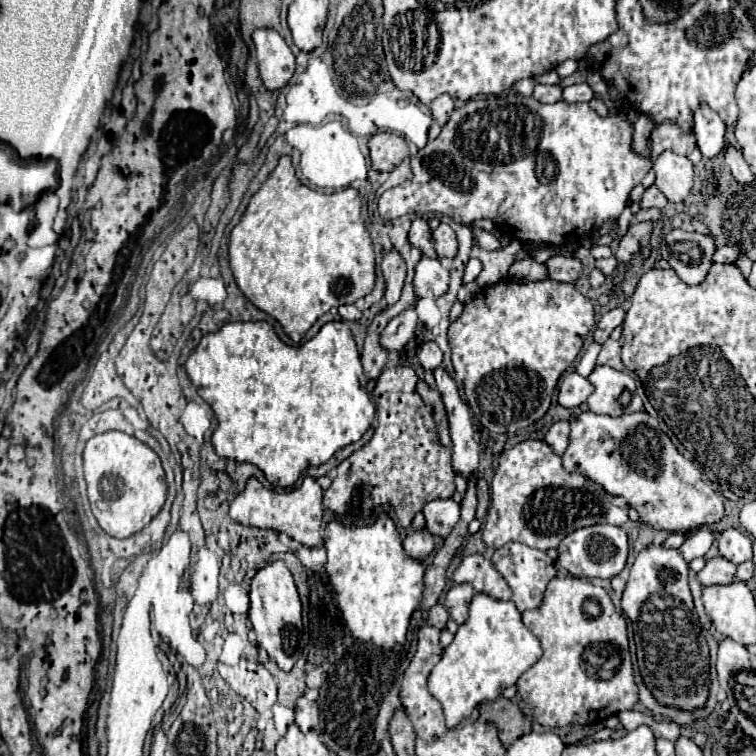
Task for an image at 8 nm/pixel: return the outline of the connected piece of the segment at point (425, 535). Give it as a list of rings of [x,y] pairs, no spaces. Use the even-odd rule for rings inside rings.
[[[423,527],[423,529],[411,529],[403,541],[405,551],[409,551],[409,555],[413,557],[427,557],[435,543],[433,543],[433,535]]]

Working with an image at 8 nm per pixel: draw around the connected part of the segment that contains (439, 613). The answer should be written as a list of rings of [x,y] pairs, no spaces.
[[[435,605],[435,607],[429,611],[429,619],[427,619],[427,623],[429,623],[431,627],[445,629],[447,621],[449,621],[449,613],[447,613],[447,609],[445,609],[443,605]]]

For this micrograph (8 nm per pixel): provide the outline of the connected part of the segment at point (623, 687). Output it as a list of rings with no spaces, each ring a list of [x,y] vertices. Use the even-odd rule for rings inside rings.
[[[557,575],[547,585],[541,605],[523,613],[523,623],[529,631],[533,631],[533,635],[539,637],[543,657],[521,675],[517,685],[523,703],[529,707],[529,713],[541,725],[563,727],[569,723],[601,723],[619,711],[633,709],[633,705],[639,701],[639,689],[633,679],[633,663],[629,655],[627,623],[623,615],[617,613],[611,597],[603,587],[591,585],[571,575]]]

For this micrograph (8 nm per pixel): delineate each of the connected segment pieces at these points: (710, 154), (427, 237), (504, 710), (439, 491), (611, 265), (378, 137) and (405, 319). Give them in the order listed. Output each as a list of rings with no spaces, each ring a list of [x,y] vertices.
[[[701,107],[701,111],[697,111],[693,133],[695,133],[695,139],[697,139],[697,147],[701,149],[705,159],[717,157],[727,147],[725,123],[709,107]]]
[[[415,217],[411,231],[409,231],[409,241],[411,245],[419,247],[423,255],[427,257],[437,257],[435,255],[435,247],[433,247],[433,237],[431,237],[431,229],[429,223],[423,217]]]
[[[499,697],[495,701],[483,701],[479,705],[479,713],[483,721],[497,725],[499,739],[505,747],[531,731],[531,723],[525,723],[525,715],[521,713],[519,705],[505,697]]]
[[[403,365],[387,367],[377,379],[377,385],[373,391],[373,401],[377,405],[377,429],[367,445],[363,445],[359,451],[355,451],[337,467],[335,479],[323,495],[323,505],[331,509],[335,515],[355,515],[355,511],[359,513],[365,511],[365,497],[369,497],[371,507],[385,505],[385,501],[393,505],[401,527],[407,529],[415,513],[419,513],[427,501],[449,499],[453,495],[455,471],[451,467],[451,449],[439,443],[435,421],[415,389],[417,381],[419,381],[417,373],[411,367],[403,367]]]
[[[614,255],[606,259],[598,259],[595,261],[595,267],[599,269],[599,271],[603,271],[606,277],[611,275],[617,265],[618,261]]]
[[[391,131],[371,135],[369,151],[371,151],[371,167],[377,171],[393,171],[409,153],[405,139]]]
[[[411,305],[401,315],[389,321],[389,327],[385,327],[385,331],[381,333],[381,345],[389,351],[403,349],[405,343],[413,339],[415,325],[417,325],[417,311],[415,305]]]

